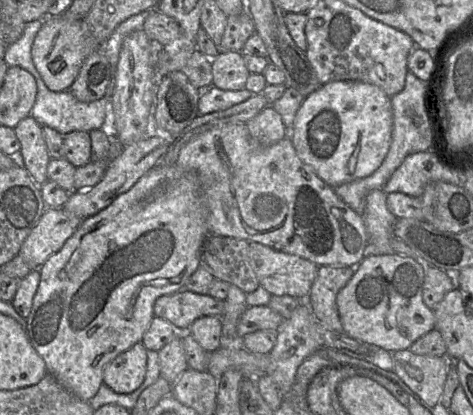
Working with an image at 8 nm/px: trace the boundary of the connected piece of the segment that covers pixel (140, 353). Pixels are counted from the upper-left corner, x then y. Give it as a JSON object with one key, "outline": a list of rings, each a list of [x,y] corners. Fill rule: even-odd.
{"outline":[[[136,343],[128,350],[117,355],[103,371],[103,383],[118,394],[130,394],[143,383],[147,371],[147,352],[144,345]]]}

